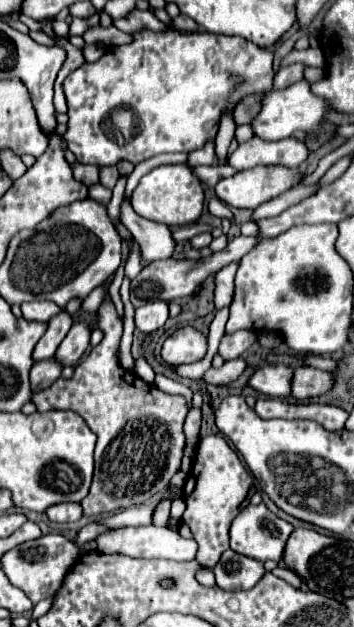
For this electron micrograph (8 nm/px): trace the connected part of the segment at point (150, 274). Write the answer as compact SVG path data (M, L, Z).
M239 236L235 240L229 242L229 246L221 252L215 252L207 258L201 258L201 260L173 260L173 258L167 258L167 260L157 260L149 266L145 266L141 270L141 274L131 282L131 302L133 306L141 306L145 302L151 302L151 300L165 300L165 302L171 302L175 298L187 298L195 292L195 288L211 274L215 274L217 270L221 270L223 266L231 264L231 262L237 262L241 256L245 256L253 246L257 244L255 238L245 238L245 236Z

